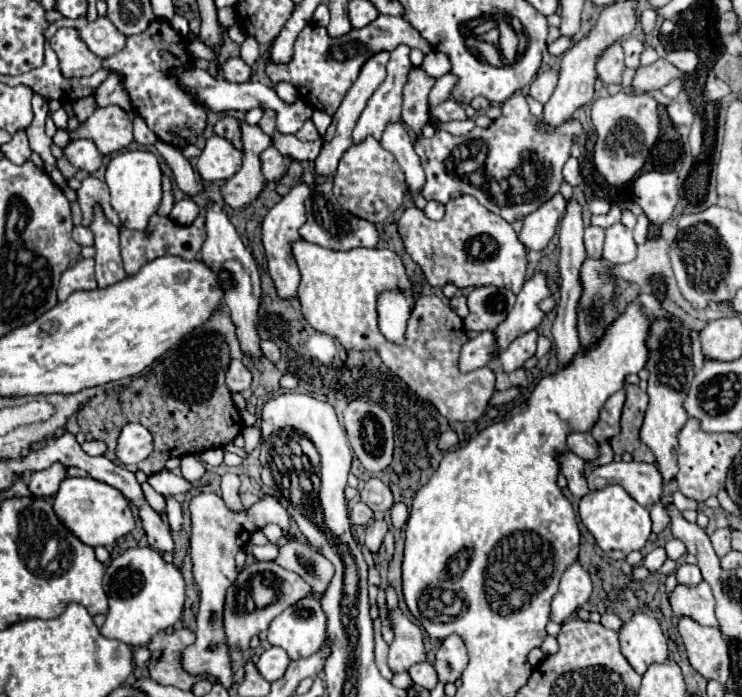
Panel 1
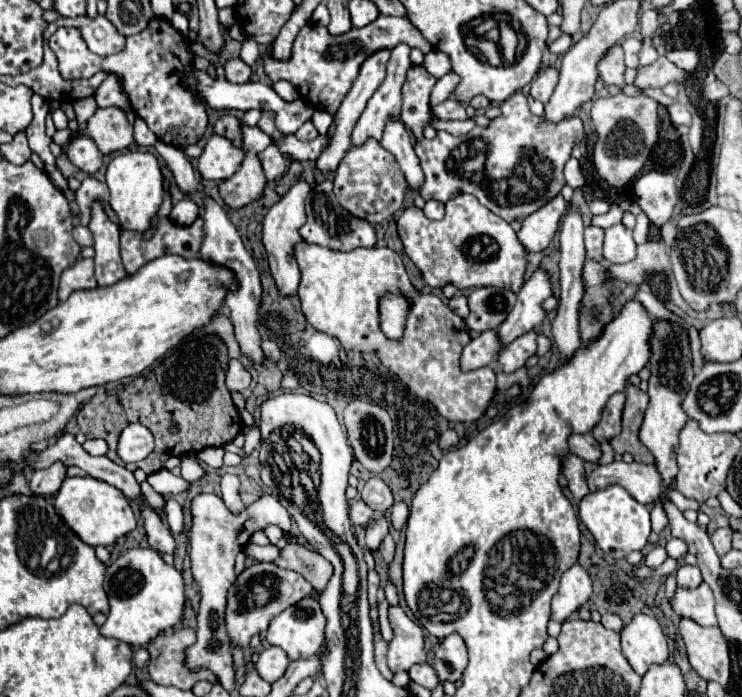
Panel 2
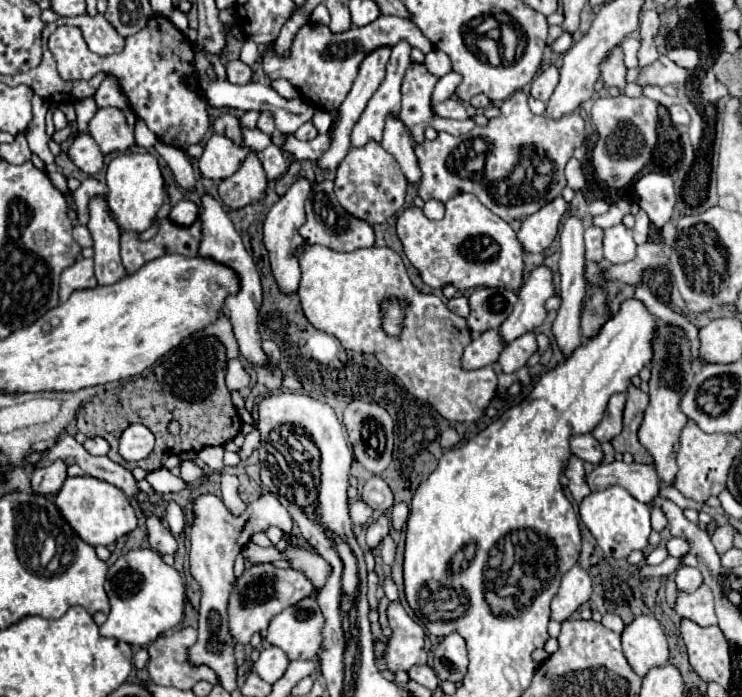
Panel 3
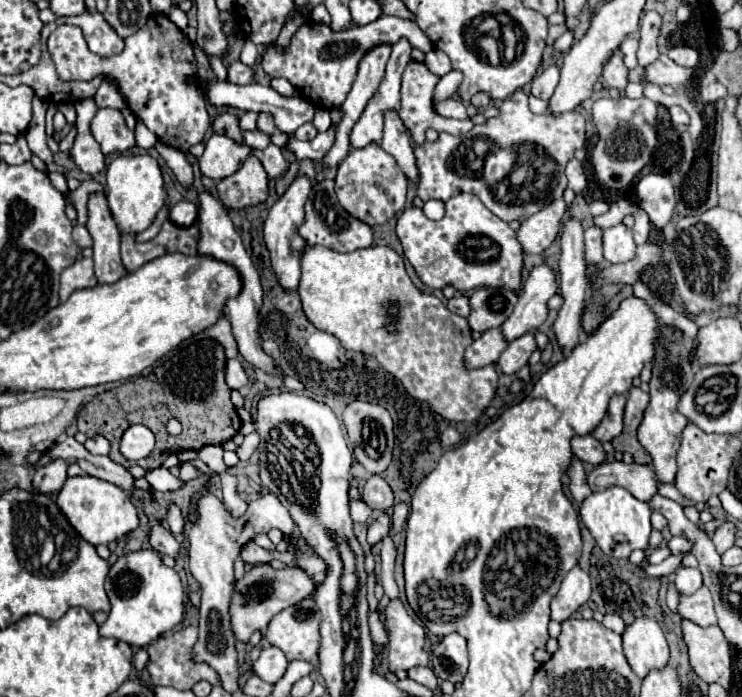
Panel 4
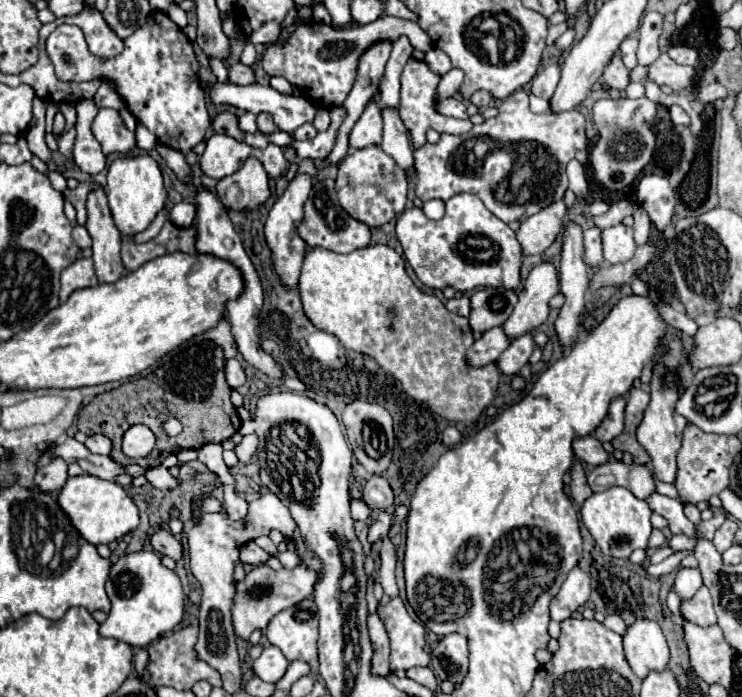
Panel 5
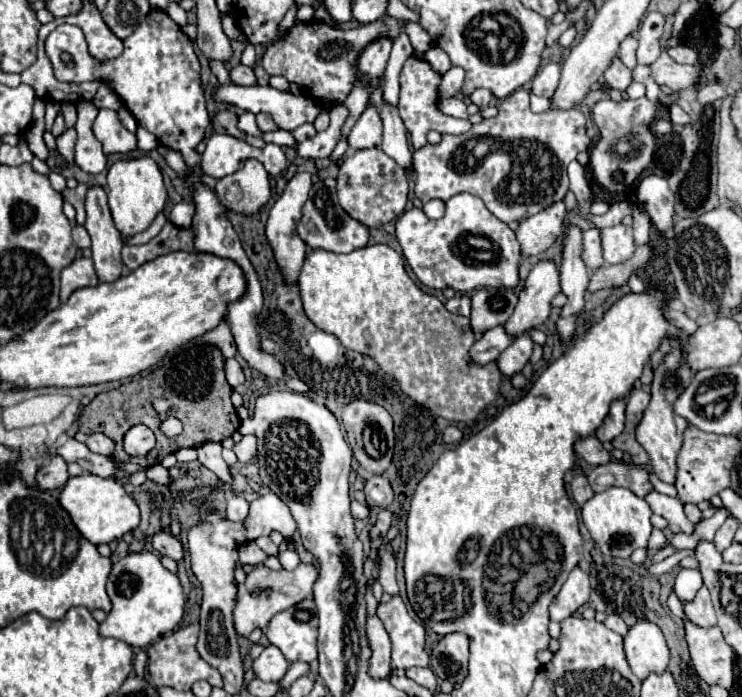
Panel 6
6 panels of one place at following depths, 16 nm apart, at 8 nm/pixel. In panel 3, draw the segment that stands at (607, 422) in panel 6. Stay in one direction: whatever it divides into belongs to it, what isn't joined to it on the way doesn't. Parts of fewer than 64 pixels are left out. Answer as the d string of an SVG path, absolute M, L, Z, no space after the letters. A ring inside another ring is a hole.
M614 394L604 410L600 424L592 430L592 436L598 442L610 442L614 436L622 432L622 410L624 410L624 394Z

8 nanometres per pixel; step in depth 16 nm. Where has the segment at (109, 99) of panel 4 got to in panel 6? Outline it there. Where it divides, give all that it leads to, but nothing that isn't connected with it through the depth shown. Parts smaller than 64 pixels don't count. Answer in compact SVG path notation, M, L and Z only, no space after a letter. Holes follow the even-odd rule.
M106 82L100 84L100 88L98 88L98 92L96 92L96 96L94 96L92 102L94 102L96 108L112 108L112 110L124 108L120 96L118 96L118 94L112 90L112 86L106 84Z

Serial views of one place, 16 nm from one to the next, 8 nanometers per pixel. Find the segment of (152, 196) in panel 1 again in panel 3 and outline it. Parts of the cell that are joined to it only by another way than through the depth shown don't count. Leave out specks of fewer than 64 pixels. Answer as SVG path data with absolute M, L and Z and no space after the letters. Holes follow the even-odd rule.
M126 152L116 156L106 170L106 184L108 184L108 206L116 214L120 230L144 232L150 228L158 208L164 202L164 180L160 174L158 160L148 152Z

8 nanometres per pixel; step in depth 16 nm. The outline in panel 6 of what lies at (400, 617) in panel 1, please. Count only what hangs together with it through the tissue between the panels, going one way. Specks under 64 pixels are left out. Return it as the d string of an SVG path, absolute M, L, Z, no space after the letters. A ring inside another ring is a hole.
M400 596L378 606L378 616L392 642L390 668L408 670L412 666L428 666L430 656L424 650L424 626L418 624L406 610Z

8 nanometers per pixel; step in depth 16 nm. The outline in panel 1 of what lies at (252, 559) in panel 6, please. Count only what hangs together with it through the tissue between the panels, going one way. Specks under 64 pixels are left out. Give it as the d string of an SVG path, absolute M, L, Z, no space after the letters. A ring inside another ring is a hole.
M264 544L264 546L248 546L248 552L256 556L256 560L276 560L278 544Z

